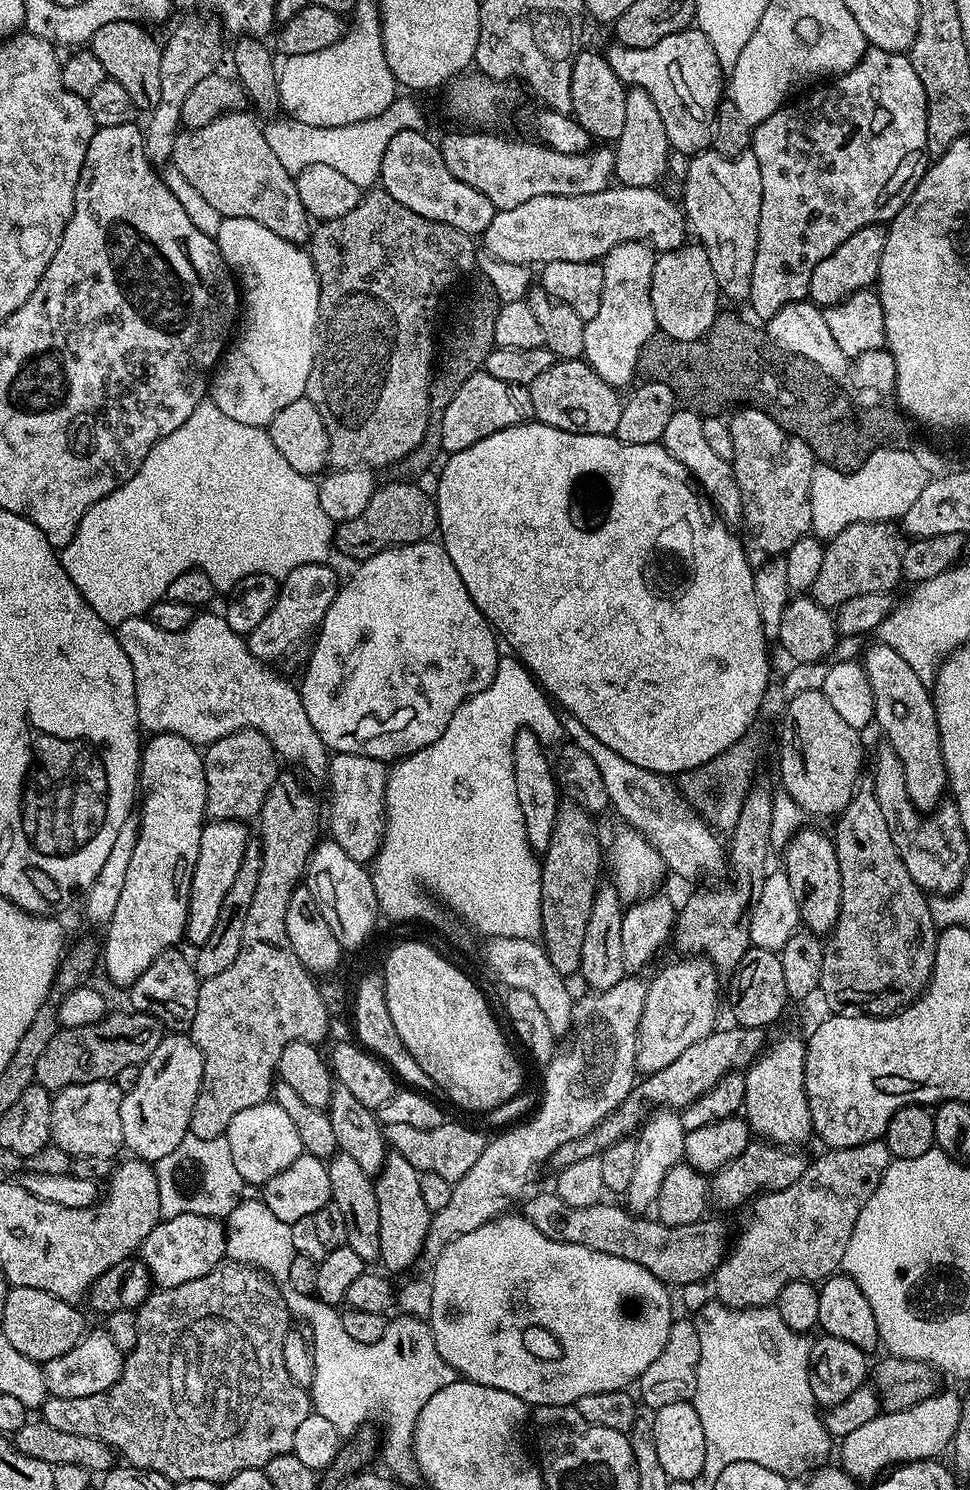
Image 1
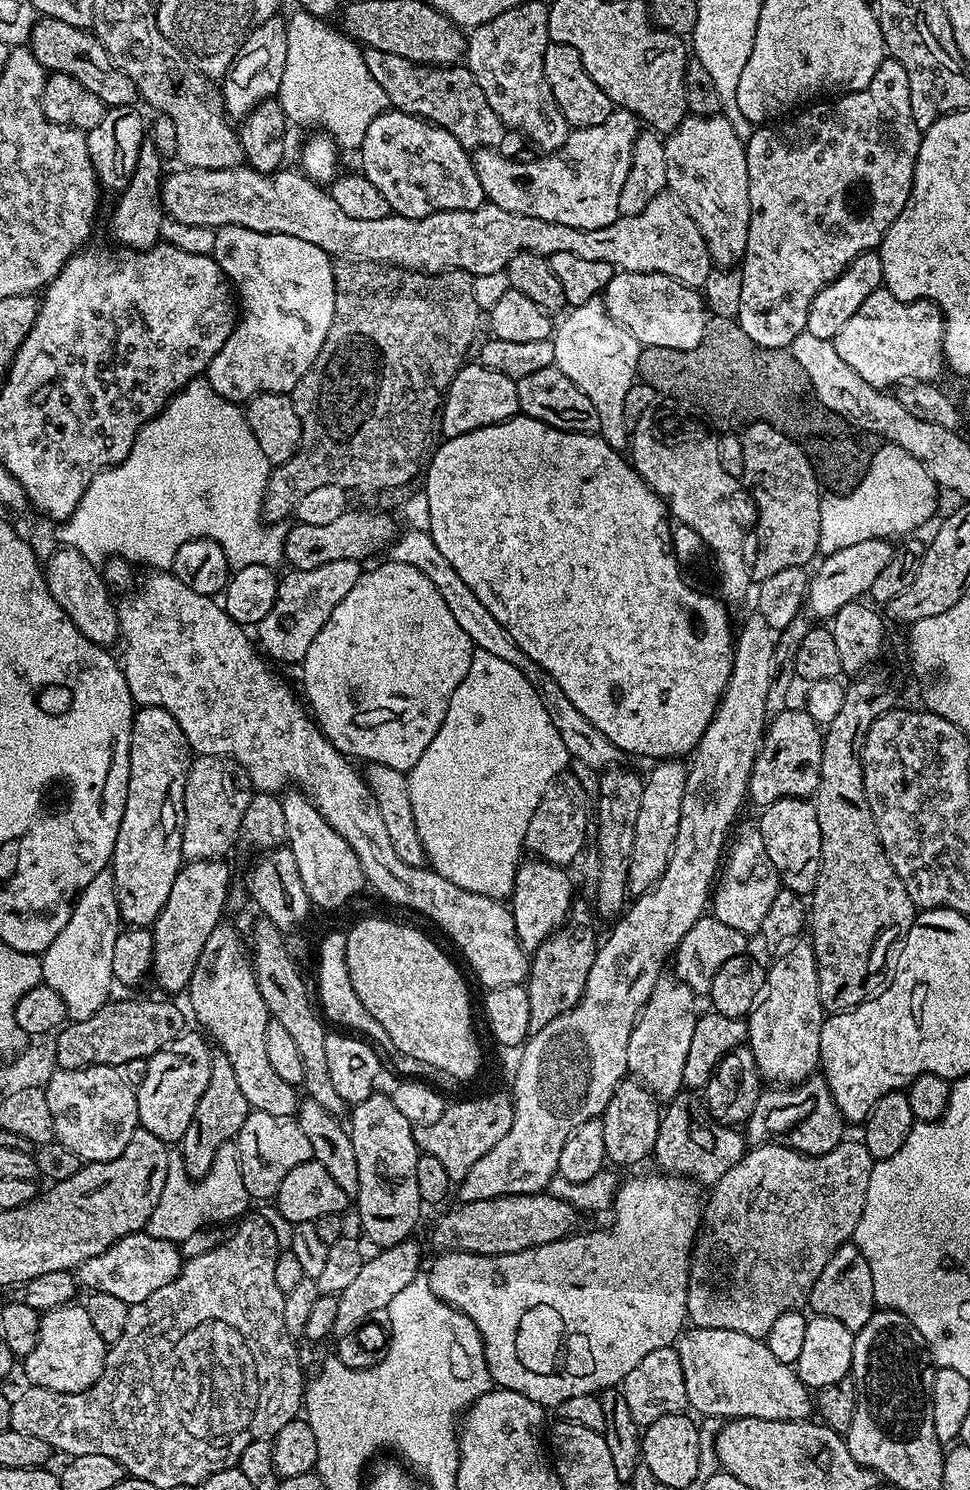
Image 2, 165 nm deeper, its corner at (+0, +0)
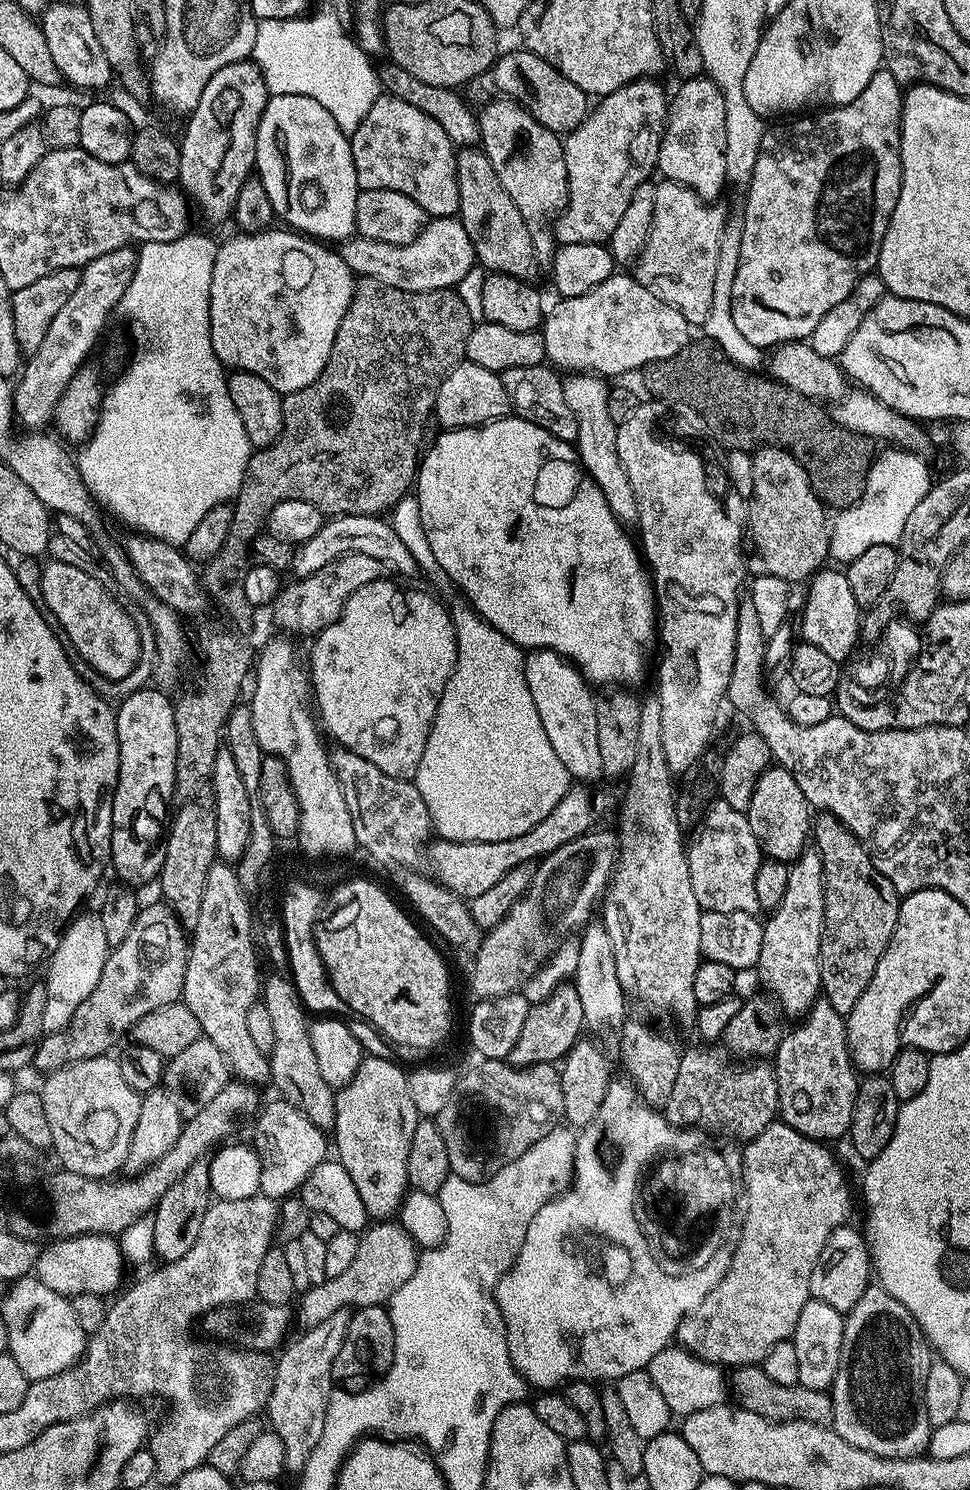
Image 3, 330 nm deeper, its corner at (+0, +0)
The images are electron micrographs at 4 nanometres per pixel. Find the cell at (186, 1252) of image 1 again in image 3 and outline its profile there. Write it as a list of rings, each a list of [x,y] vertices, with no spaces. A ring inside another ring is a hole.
[[[98,1234],[71,1236],[65,1240],[45,1243],[43,1247],[39,1249],[36,1258],[34,1276],[50,1286],[50,1290],[69,1298],[78,1294],[108,1298],[121,1287],[120,1279],[124,1276],[126,1264],[120,1255],[119,1239]]]

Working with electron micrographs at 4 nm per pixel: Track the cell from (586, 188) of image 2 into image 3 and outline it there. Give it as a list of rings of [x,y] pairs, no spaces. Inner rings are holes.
[[[659,79],[635,80],[610,94],[599,97],[600,104],[589,111],[577,128],[563,137],[564,161],[568,175],[568,204],[556,218],[554,231],[560,244],[594,242],[602,244],[614,234],[614,226],[622,219],[630,198],[638,186],[649,183],[651,172],[657,171],[658,150],[662,146],[664,128],[668,124],[669,93],[659,84]]]

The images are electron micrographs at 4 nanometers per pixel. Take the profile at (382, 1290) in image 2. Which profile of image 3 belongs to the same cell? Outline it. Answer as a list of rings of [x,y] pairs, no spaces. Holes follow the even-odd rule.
[[[347,1311],[330,1314],[326,1322],[318,1322],[318,1326],[303,1333],[305,1336],[298,1337],[290,1346],[288,1344],[279,1353],[280,1360],[278,1356],[275,1361],[266,1417],[272,1423],[269,1424],[271,1431],[282,1438],[282,1446],[286,1450],[284,1467],[289,1473],[299,1474],[304,1469],[310,1450],[314,1450],[314,1446],[318,1446],[318,1438],[322,1438],[328,1399],[334,1391],[332,1363],[334,1358],[338,1358],[338,1350],[342,1350],[342,1342],[346,1342],[350,1320],[351,1315]]]

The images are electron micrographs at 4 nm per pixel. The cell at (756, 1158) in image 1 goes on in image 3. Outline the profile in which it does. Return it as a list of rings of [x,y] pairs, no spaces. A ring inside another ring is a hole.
[[[817,998],[812,1008],[799,1021],[796,1029],[785,1031],[774,1057],[776,1081],[778,1082],[779,1119],[804,1136],[821,1142],[832,1142],[847,1137],[848,1127],[854,1114],[854,1098],[858,1094],[858,1069],[848,1053],[848,1026],[845,1017],[830,1006],[830,1002]]]

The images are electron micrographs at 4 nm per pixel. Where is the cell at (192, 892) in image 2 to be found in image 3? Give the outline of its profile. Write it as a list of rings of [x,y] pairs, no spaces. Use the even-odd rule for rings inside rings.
[[[163,902],[145,903],[122,946],[109,951],[106,966],[102,966],[102,978],[98,978],[90,998],[78,1006],[74,1018],[62,1030],[49,1032],[41,1040],[34,1068],[47,1074],[79,1060],[111,1053],[112,1047],[131,1033],[138,1018],[146,1018],[158,1006],[177,1003],[184,995],[189,947],[186,929],[172,909]]]

